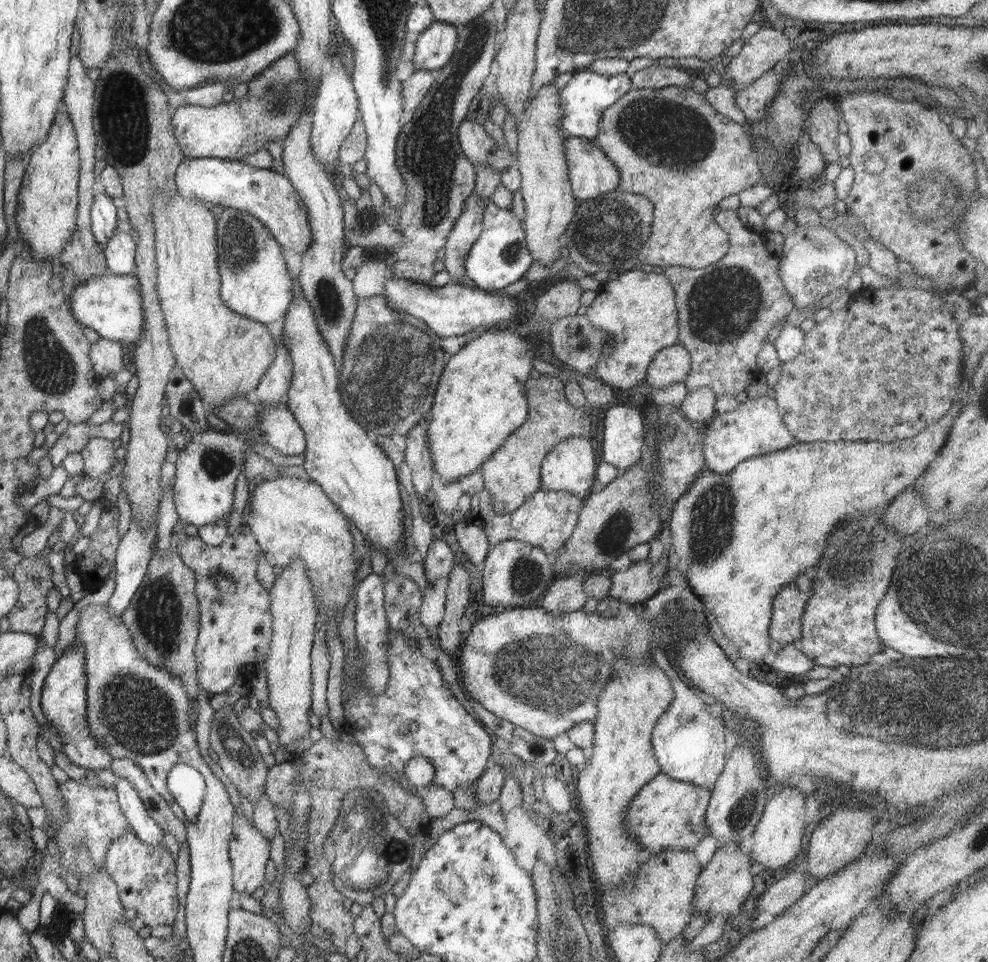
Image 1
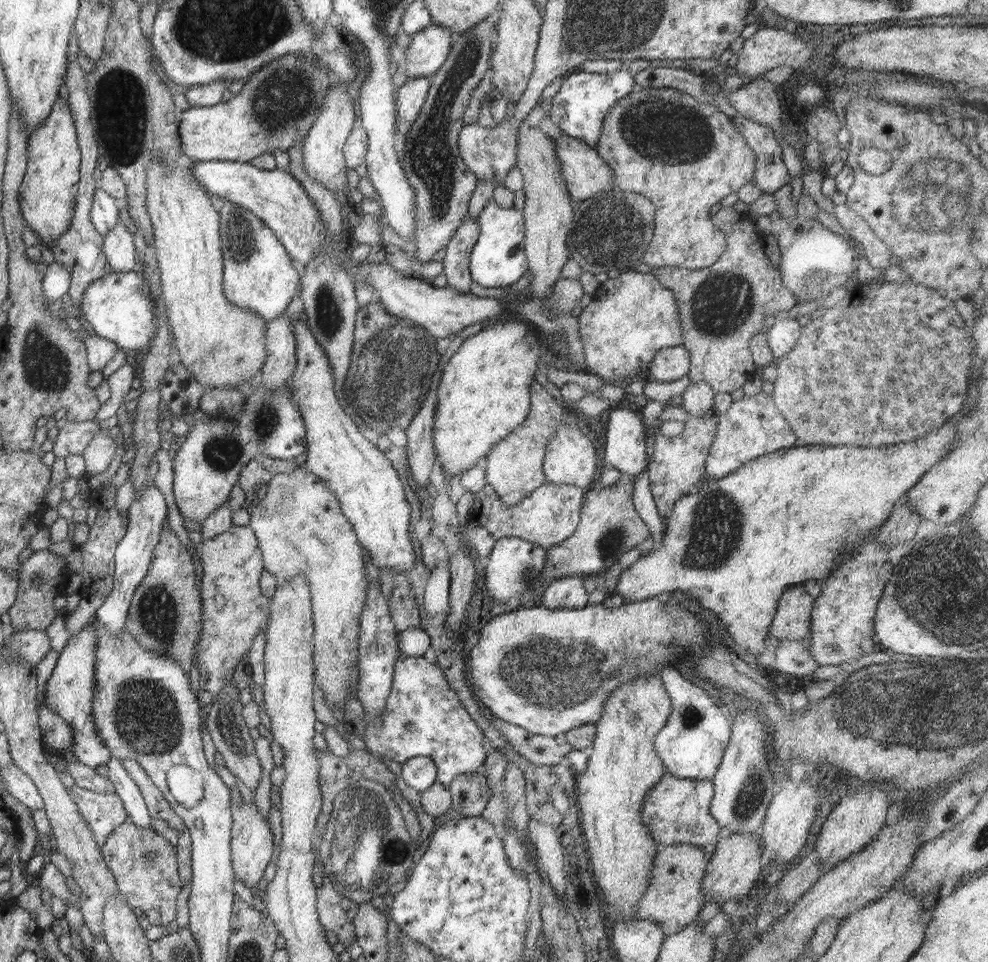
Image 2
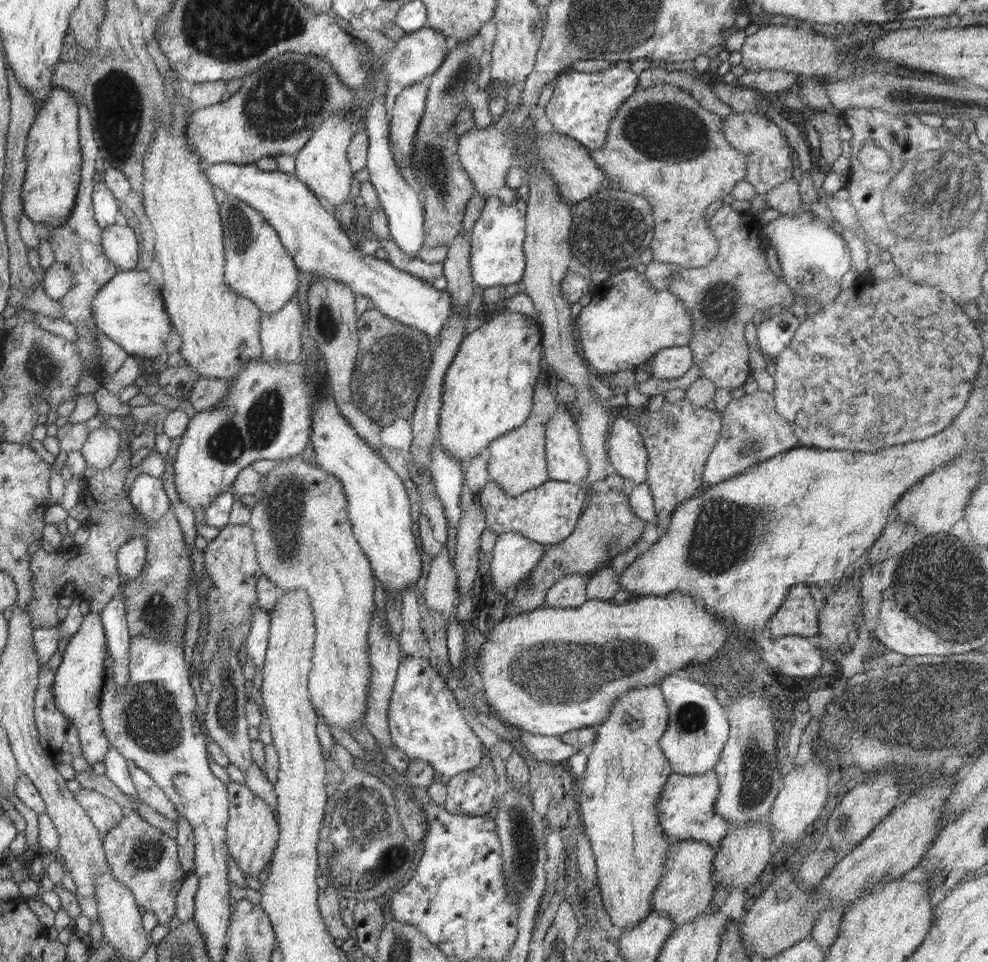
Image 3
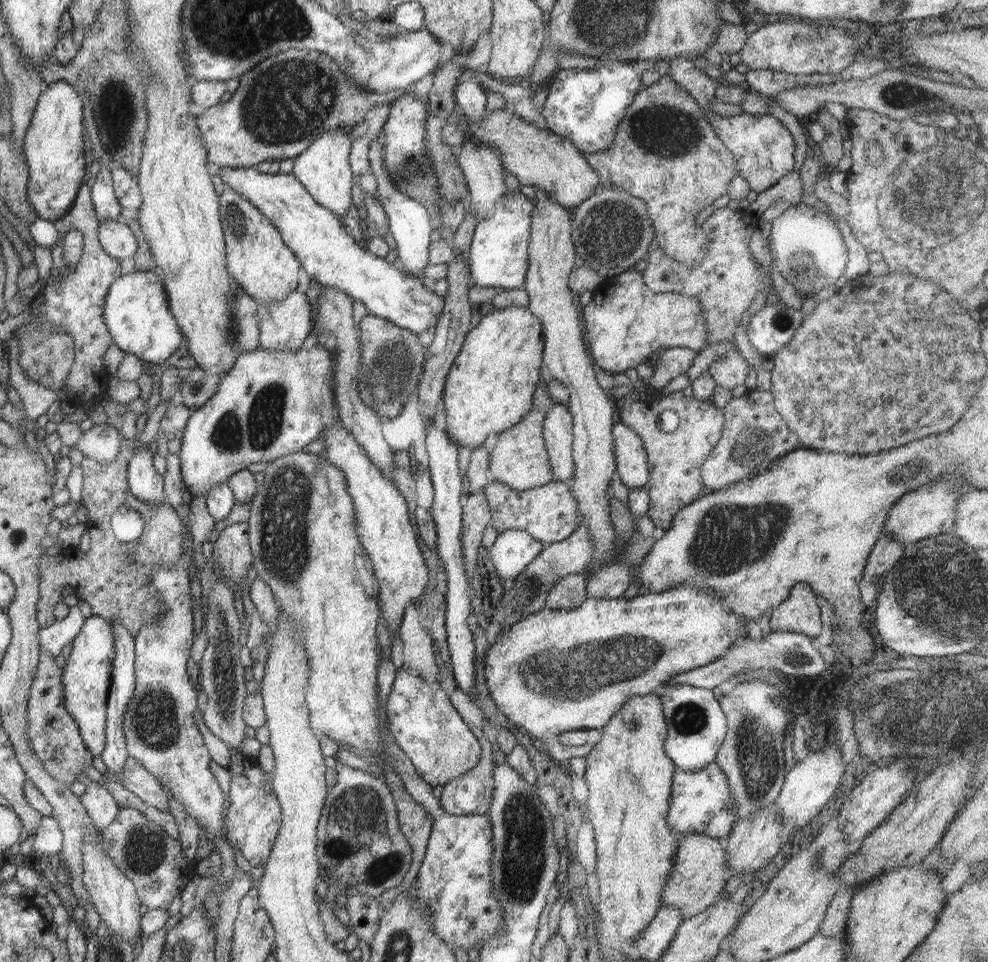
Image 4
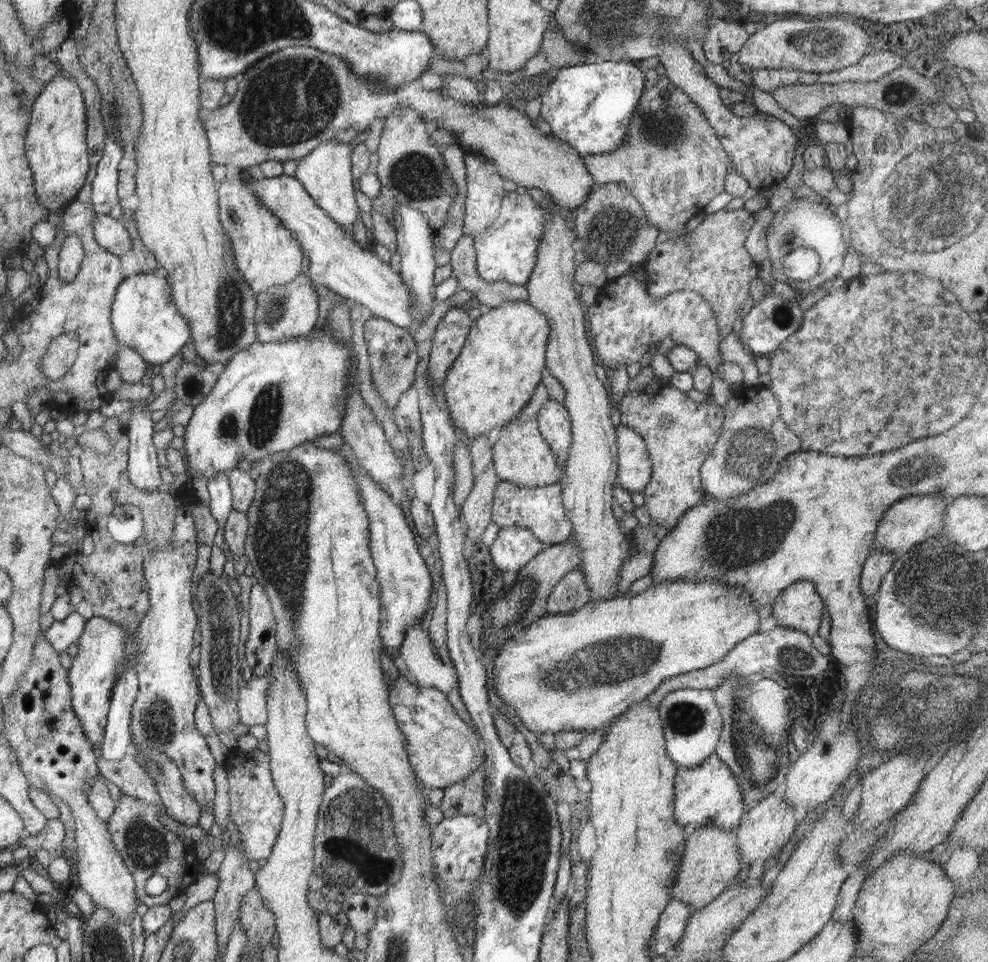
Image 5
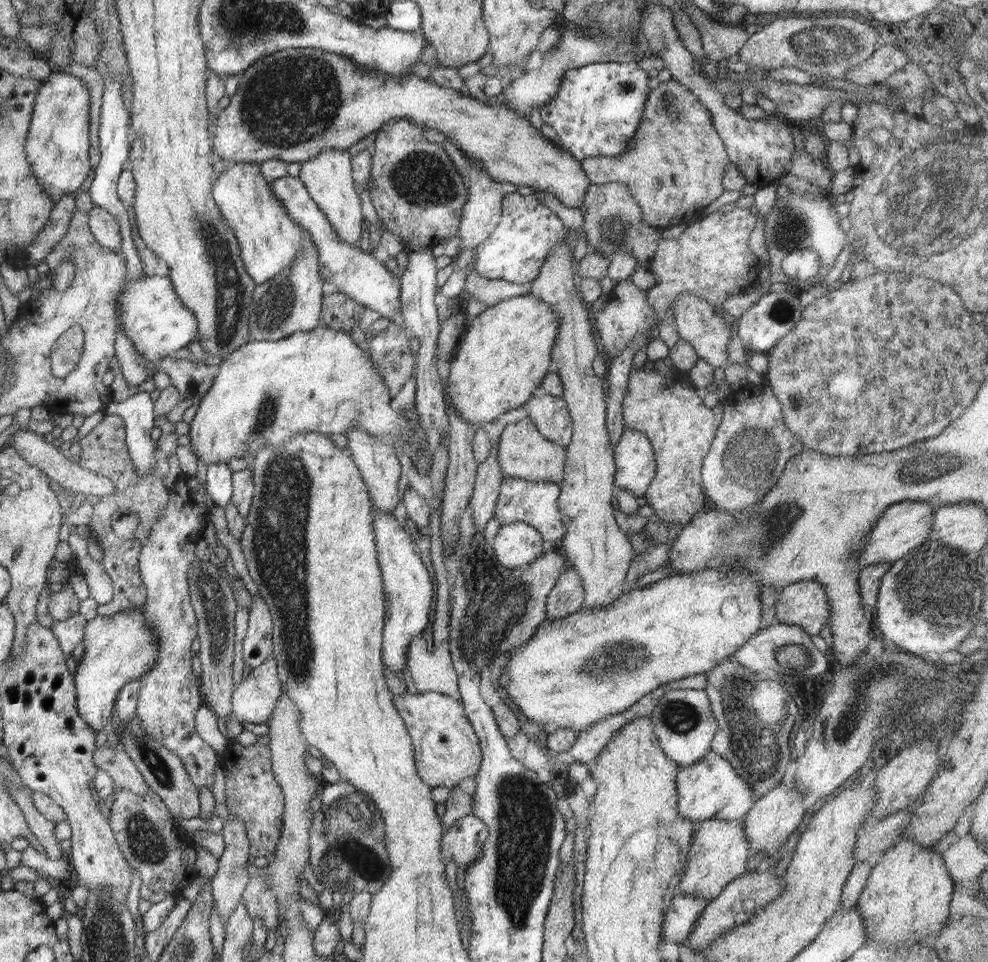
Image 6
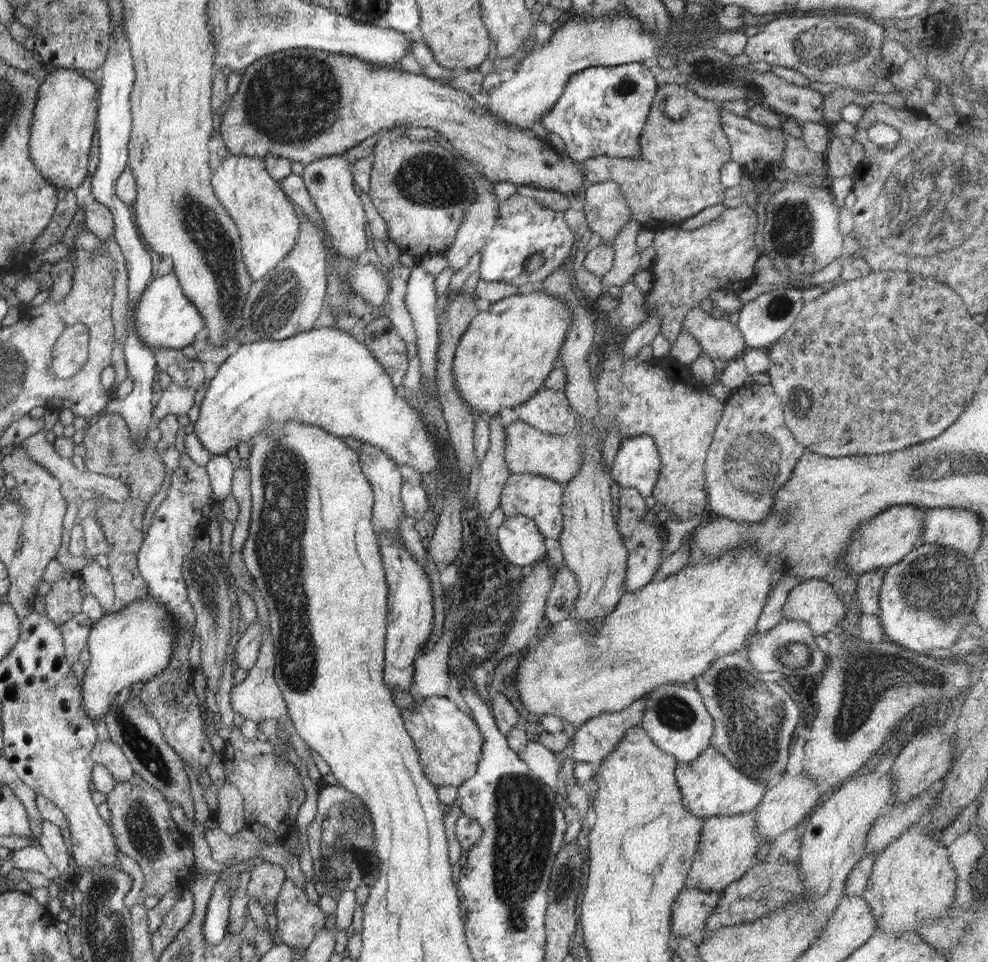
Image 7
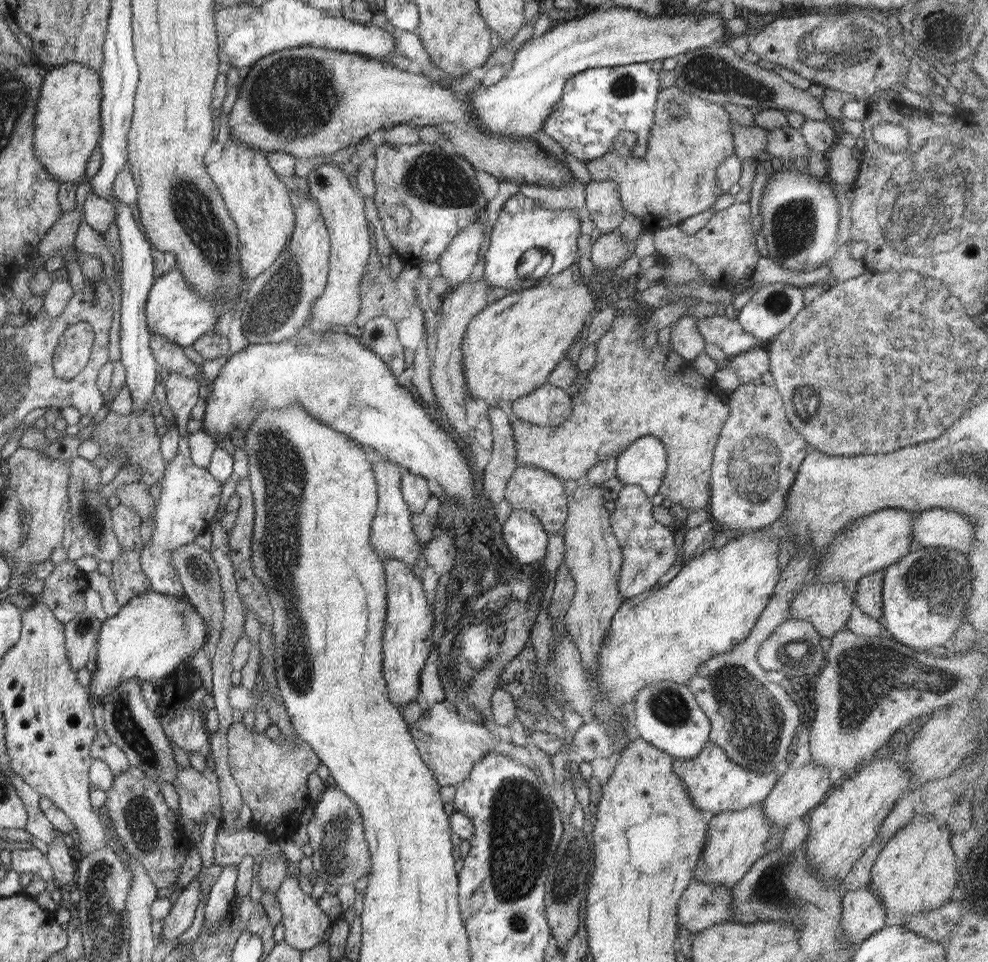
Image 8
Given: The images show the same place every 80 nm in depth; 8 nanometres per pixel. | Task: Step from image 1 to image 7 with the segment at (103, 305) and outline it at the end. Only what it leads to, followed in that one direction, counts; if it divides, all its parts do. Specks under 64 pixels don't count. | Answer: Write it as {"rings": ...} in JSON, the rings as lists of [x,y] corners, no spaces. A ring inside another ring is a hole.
{"rings":[[[172,270],[166,275],[154,277],[139,294],[133,314],[134,328],[140,342],[154,352],[154,348],[178,348],[190,346],[198,333],[206,326],[202,313],[184,294],[179,278]]]}

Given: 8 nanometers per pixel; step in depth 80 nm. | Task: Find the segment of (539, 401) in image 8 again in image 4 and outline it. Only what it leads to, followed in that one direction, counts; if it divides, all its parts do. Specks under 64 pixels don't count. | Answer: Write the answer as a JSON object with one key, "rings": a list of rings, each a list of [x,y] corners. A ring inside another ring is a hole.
{"rings":[[[554,403],[543,420],[543,437],[556,481],[570,482],[575,473],[573,416],[562,403]]]}

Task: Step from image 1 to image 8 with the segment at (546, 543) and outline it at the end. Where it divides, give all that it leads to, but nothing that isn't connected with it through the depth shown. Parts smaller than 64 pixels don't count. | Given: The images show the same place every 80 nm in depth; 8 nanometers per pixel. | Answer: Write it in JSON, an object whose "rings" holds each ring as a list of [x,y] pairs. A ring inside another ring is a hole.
{"rings":[[[518,467],[508,479],[504,499],[511,504],[513,510],[527,510],[534,514],[549,535],[558,534],[567,519],[567,494],[563,481],[541,468]]]}

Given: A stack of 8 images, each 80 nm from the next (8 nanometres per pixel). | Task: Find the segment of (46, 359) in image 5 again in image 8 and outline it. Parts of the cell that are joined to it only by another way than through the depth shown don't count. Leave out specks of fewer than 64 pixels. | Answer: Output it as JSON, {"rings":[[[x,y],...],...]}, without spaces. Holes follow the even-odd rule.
{"rings":[[[88,323],[72,325],[62,336],[54,354],[54,371],[64,381],[78,376],[90,363],[95,336]]]}

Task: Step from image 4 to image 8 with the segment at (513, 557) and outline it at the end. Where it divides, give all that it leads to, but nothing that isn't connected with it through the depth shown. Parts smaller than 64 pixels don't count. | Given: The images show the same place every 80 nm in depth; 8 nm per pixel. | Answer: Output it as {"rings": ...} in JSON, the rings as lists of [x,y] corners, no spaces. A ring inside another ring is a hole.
{"rings":[[[513,510],[502,525],[502,538],[520,564],[534,565],[545,558],[550,535],[527,510]]]}

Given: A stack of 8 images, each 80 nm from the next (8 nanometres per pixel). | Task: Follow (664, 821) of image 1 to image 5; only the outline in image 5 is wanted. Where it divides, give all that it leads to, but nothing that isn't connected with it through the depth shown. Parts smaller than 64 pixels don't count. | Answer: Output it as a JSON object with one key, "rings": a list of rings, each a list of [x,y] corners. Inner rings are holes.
{"rings":[[[715,754],[696,768],[679,767],[675,776],[674,788],[673,813],[675,821],[680,826],[691,829],[715,824],[721,828],[735,830],[745,813],[743,794],[738,781],[725,762],[722,762]]]}

